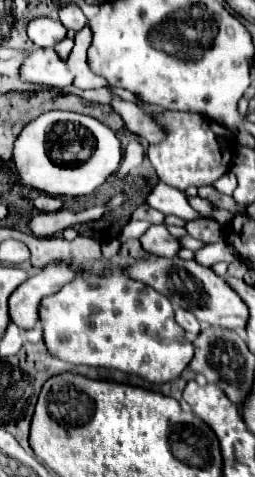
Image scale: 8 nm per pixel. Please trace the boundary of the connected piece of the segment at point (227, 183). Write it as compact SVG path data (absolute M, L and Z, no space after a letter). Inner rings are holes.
M229 172L229 174L224 174L219 178L213 186L221 193L225 193L226 195L233 194L237 187L237 177Z

